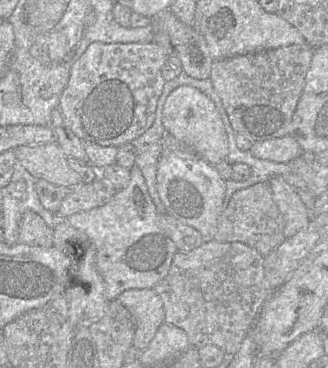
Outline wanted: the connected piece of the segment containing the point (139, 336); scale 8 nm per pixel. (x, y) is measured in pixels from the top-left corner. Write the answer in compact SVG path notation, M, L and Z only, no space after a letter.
M131 289L116 299L135 321L133 347L144 351L165 322L163 301L154 289Z

